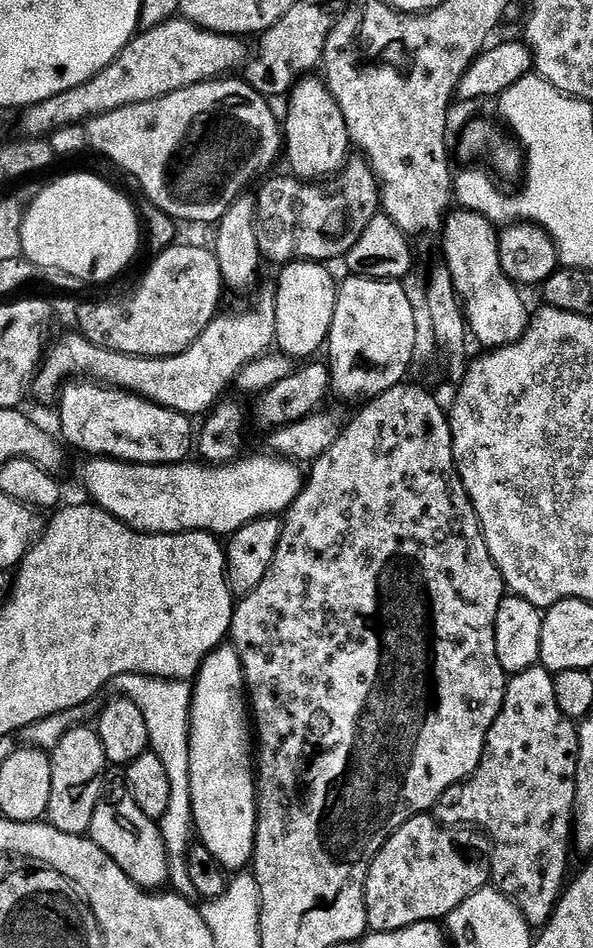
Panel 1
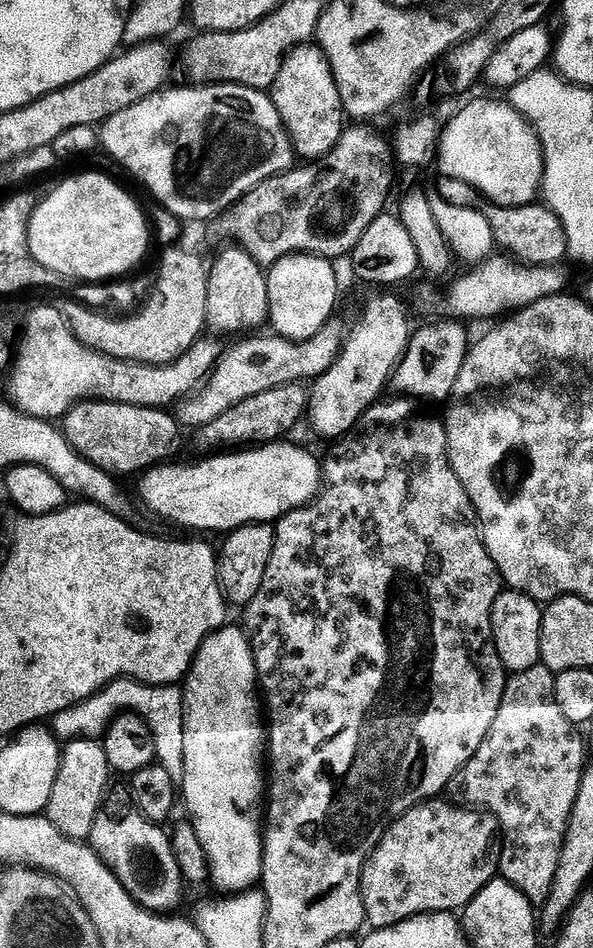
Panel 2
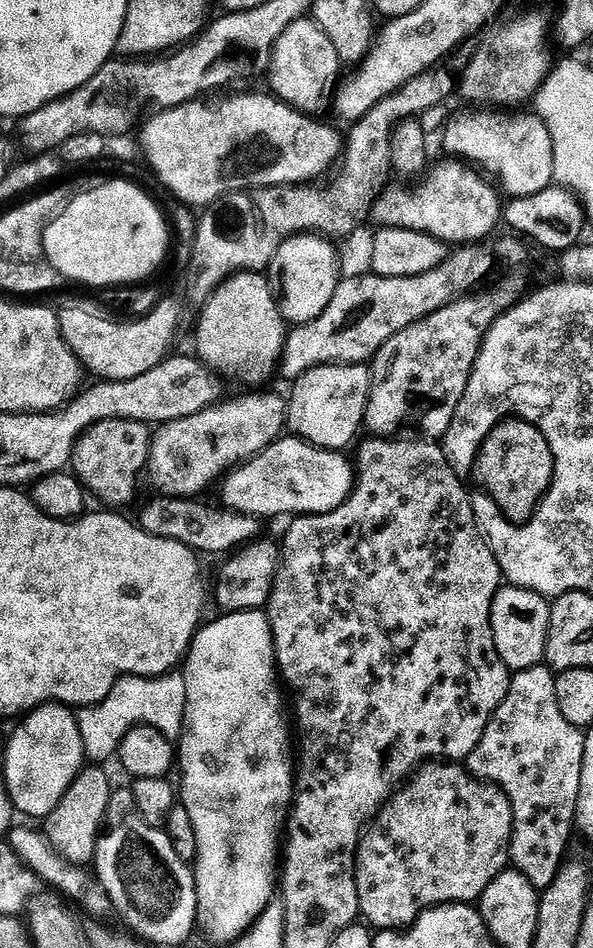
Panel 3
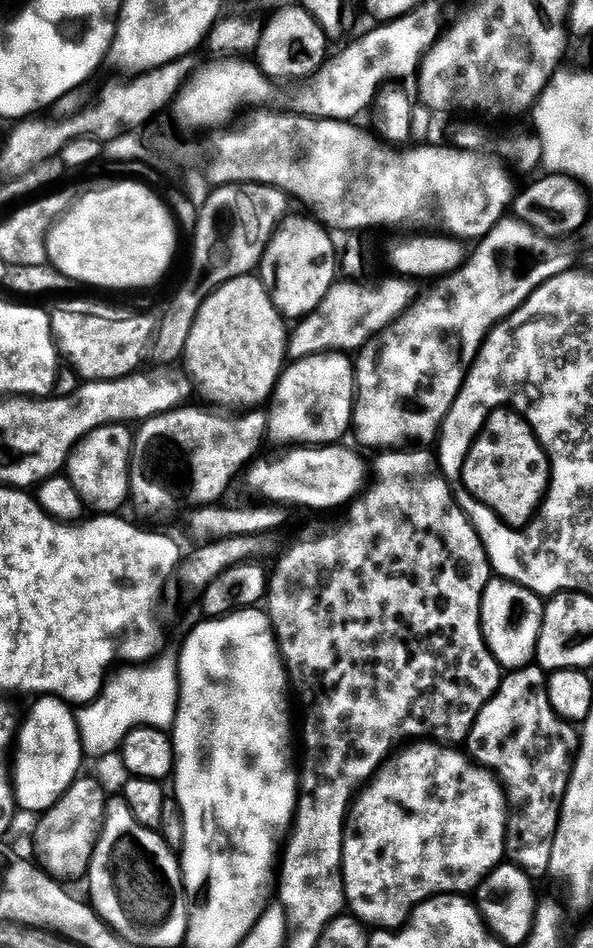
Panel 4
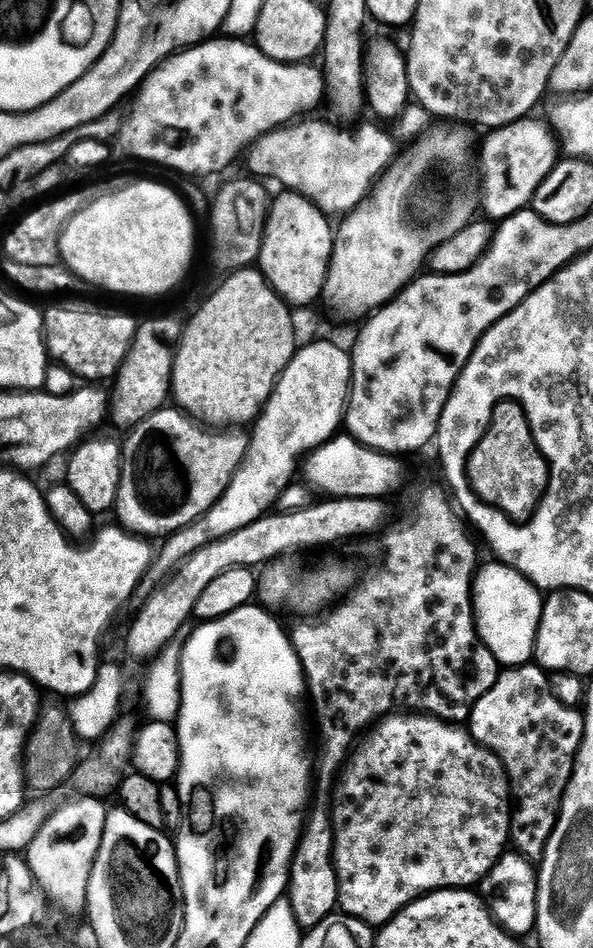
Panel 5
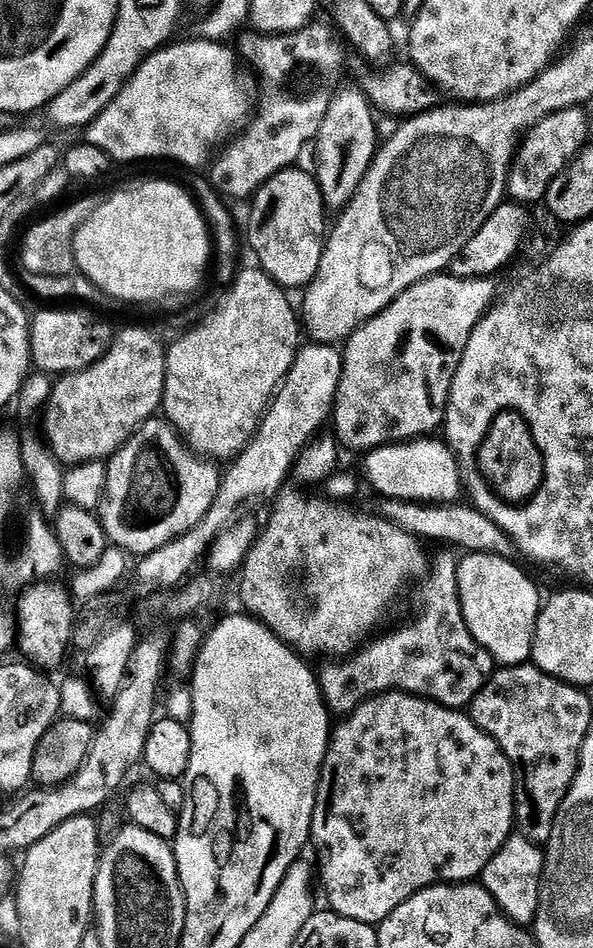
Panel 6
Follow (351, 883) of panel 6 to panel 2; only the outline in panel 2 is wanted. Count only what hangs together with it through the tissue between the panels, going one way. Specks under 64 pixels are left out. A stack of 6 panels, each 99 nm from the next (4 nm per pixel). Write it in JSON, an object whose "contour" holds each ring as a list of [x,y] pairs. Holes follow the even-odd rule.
{"contour":[[[444,798],[426,800],[423,804],[415,804],[410,811],[402,814],[397,820],[394,820],[390,827],[384,831],[384,836],[380,839],[380,844],[372,851],[372,855],[369,856],[367,862],[364,863],[364,869],[360,875],[360,893],[362,894],[362,902],[364,903],[364,918],[369,925],[372,924],[371,927],[373,929],[389,928],[395,924],[401,924],[404,920],[421,916],[427,912],[459,913],[497,875],[498,868],[494,863],[494,853],[498,848],[498,825],[496,818],[487,810],[481,810],[476,806],[467,807],[459,808],[456,804],[447,804]]]}

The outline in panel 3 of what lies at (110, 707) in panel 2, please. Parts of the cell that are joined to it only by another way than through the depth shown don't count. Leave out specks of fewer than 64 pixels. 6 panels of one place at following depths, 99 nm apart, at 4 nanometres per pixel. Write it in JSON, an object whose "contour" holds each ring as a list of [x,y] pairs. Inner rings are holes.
{"contour":[[[183,675],[123,677],[117,680],[101,704],[89,704],[79,709],[75,719],[84,743],[84,755],[92,762],[104,762],[100,760],[108,760],[111,756],[113,759],[120,747],[120,739],[128,733],[129,728],[137,726],[156,728],[165,740],[179,741],[180,733],[184,731],[185,706],[186,682]]]}

